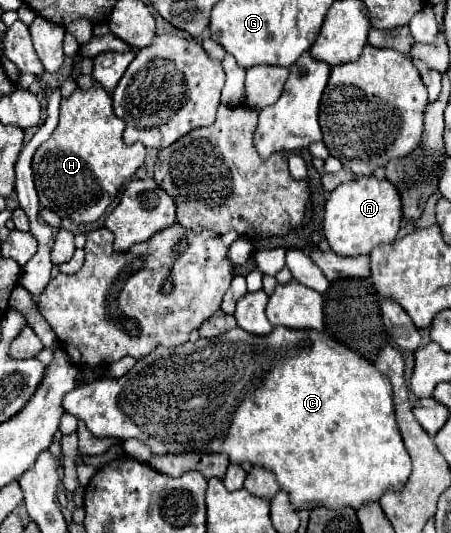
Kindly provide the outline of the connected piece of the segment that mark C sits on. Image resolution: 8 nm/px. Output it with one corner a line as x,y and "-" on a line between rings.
239,326
221,334
219,338
199,338
197,342
185,342
175,348
155,348
149,356
137,360
137,364
121,378
97,378
89,384
81,384
73,392
69,392
63,398
65,412
73,414
77,420
83,420
85,426
95,434
97,438
115,438
115,440
141,440
151,448
155,456
163,454
185,454
185,452
199,452
199,454
227,454
231,464
245,464
261,466
275,474
277,484
283,492
289,494
289,502
293,508
359,508
365,502
375,502
381,498
381,494
389,488
401,490
411,474
411,458
409,452
403,446
397,422
395,422
395,408
393,408
393,396
391,396
391,384
389,378
383,376
373,364
369,364
365,358
355,354
353,350
345,348
337,340
333,340
325,332
315,330
291,330
291,328
275,328
269,336
253,336

